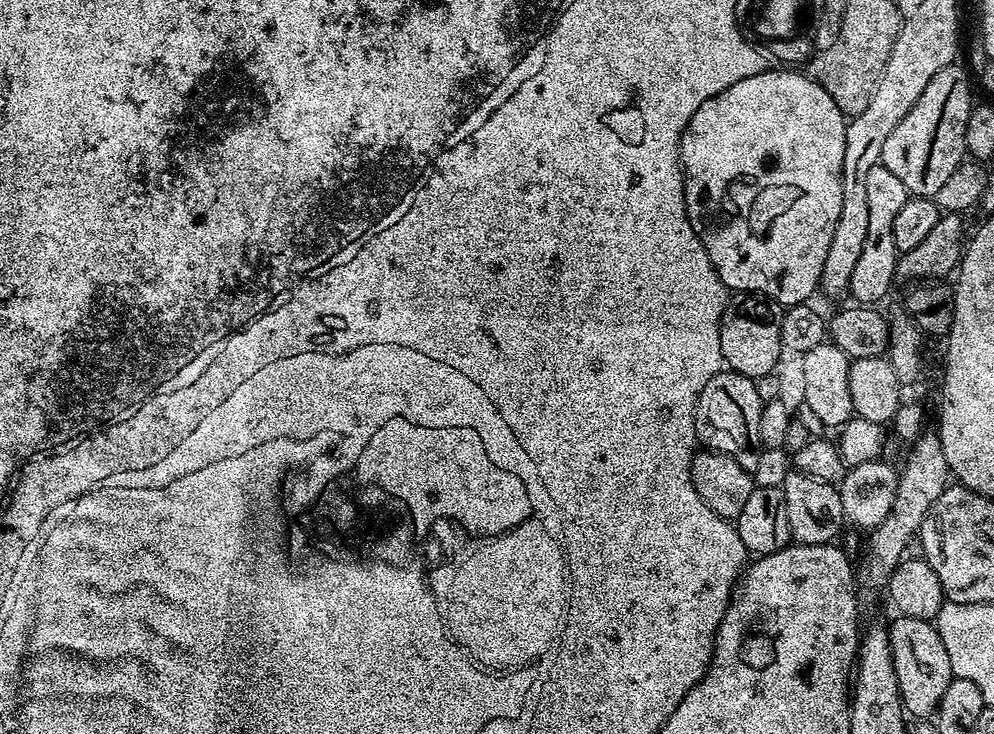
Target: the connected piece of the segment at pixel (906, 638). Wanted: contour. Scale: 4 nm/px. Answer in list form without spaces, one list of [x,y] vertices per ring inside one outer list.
[[[897,615],[895,619],[893,624],[887,625],[887,629],[894,658],[894,674],[898,674],[898,690],[904,703],[904,711],[912,718],[931,717],[942,702],[942,694],[946,694],[946,686],[950,686],[950,682],[954,679],[950,666],[950,654],[946,654],[946,646],[933,621],[901,615]]]

